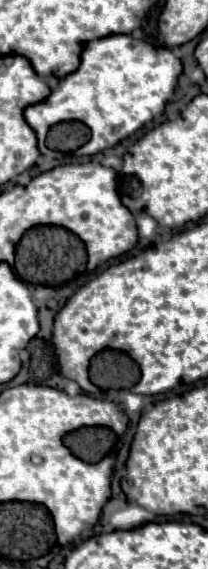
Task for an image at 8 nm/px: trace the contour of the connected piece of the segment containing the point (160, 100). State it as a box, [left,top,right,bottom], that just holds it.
[24,34,182,156]

